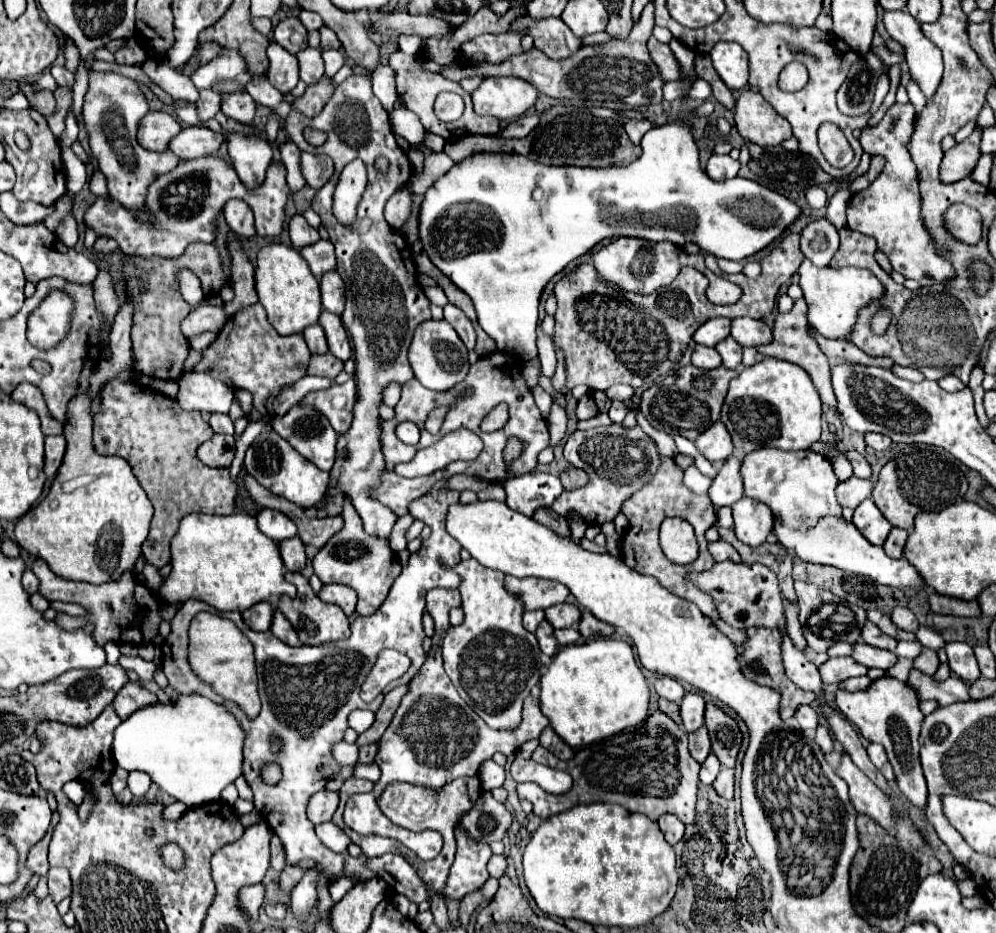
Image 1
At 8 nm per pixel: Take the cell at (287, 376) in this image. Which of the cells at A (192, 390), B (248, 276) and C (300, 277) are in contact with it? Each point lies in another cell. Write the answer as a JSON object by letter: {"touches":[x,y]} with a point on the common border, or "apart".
{"A":{"touches":[215,378]},"B":{"touches":[242,307]},"C":{"touches":[279,333]}}

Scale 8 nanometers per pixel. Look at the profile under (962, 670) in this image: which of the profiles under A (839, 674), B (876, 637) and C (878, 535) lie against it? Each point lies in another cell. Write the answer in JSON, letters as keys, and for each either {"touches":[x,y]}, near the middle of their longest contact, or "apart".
{"A":"apart","B":"apart","C":"apart"}

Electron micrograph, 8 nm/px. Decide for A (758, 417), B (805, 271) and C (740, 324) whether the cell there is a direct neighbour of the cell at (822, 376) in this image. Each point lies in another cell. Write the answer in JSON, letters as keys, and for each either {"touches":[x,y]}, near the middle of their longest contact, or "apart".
{"A":{"touches":[804,369]},"B":{"touches":[806,312]},"C":{"touches":[771,339]}}

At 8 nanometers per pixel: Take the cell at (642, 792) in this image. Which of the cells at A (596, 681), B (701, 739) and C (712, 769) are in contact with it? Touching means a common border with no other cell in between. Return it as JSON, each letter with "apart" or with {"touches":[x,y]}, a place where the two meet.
{"A":{"touches":[590,743]},"B":{"touches":[690,752]},"C":{"touches":[699,773]}}

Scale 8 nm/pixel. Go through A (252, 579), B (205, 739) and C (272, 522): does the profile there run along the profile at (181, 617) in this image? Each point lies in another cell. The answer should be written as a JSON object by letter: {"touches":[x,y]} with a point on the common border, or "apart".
{"A":{"touches":[205,602]},"B":{"touches":[204,695]},"C":"apart"}

